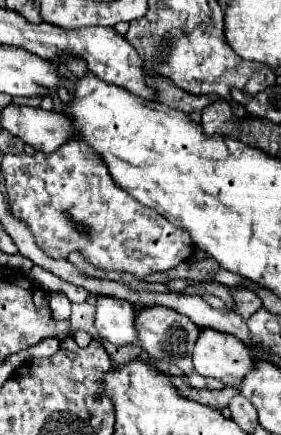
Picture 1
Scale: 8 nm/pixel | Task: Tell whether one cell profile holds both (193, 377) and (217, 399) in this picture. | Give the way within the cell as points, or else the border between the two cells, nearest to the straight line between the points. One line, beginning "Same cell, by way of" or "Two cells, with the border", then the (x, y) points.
Two cells, with the border (186, 382), (188, 385), (191, 385), (192, 387), (198, 389), (222, 390), (226, 387)

